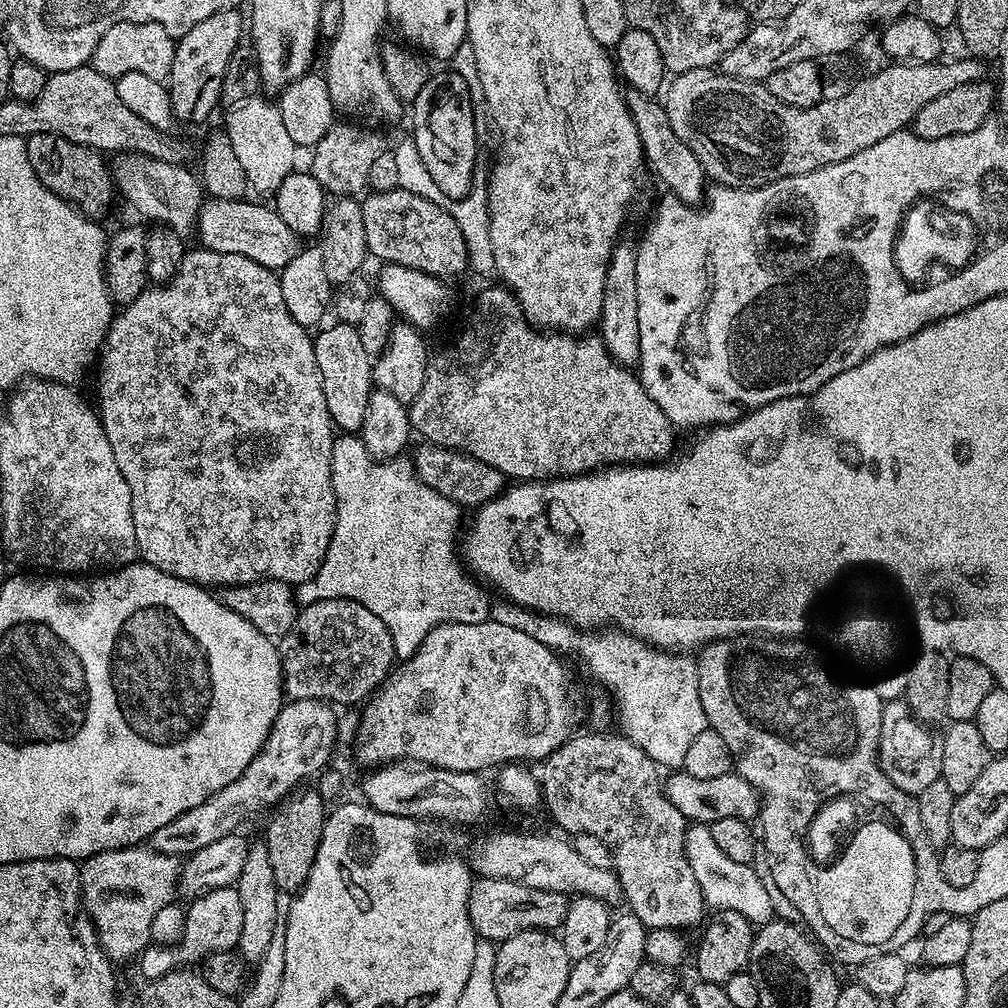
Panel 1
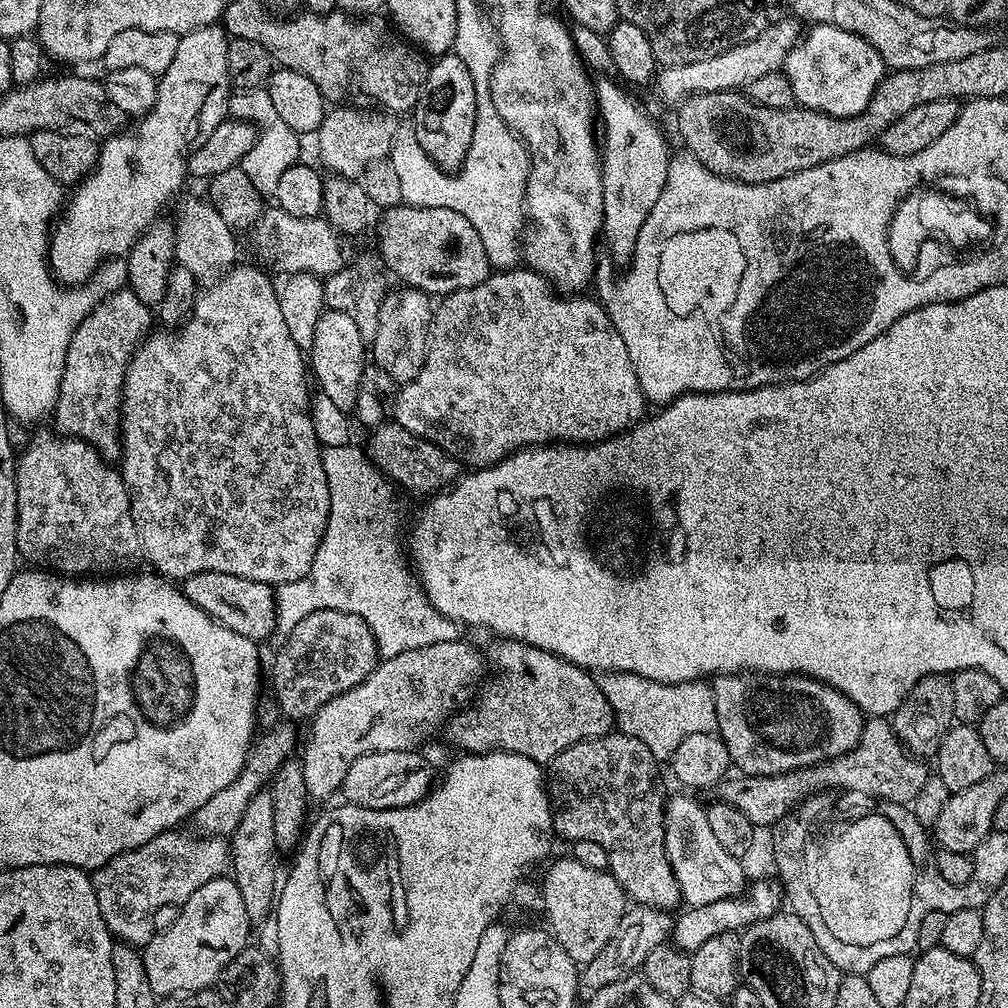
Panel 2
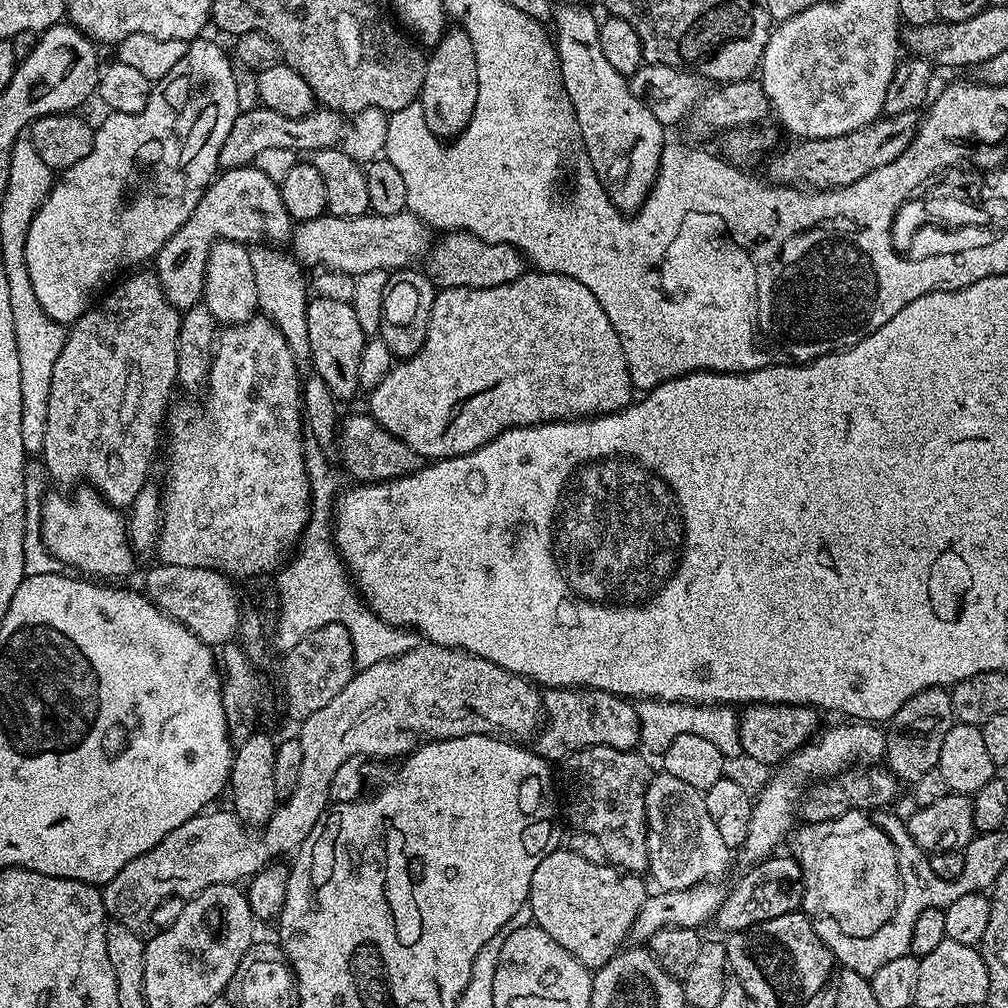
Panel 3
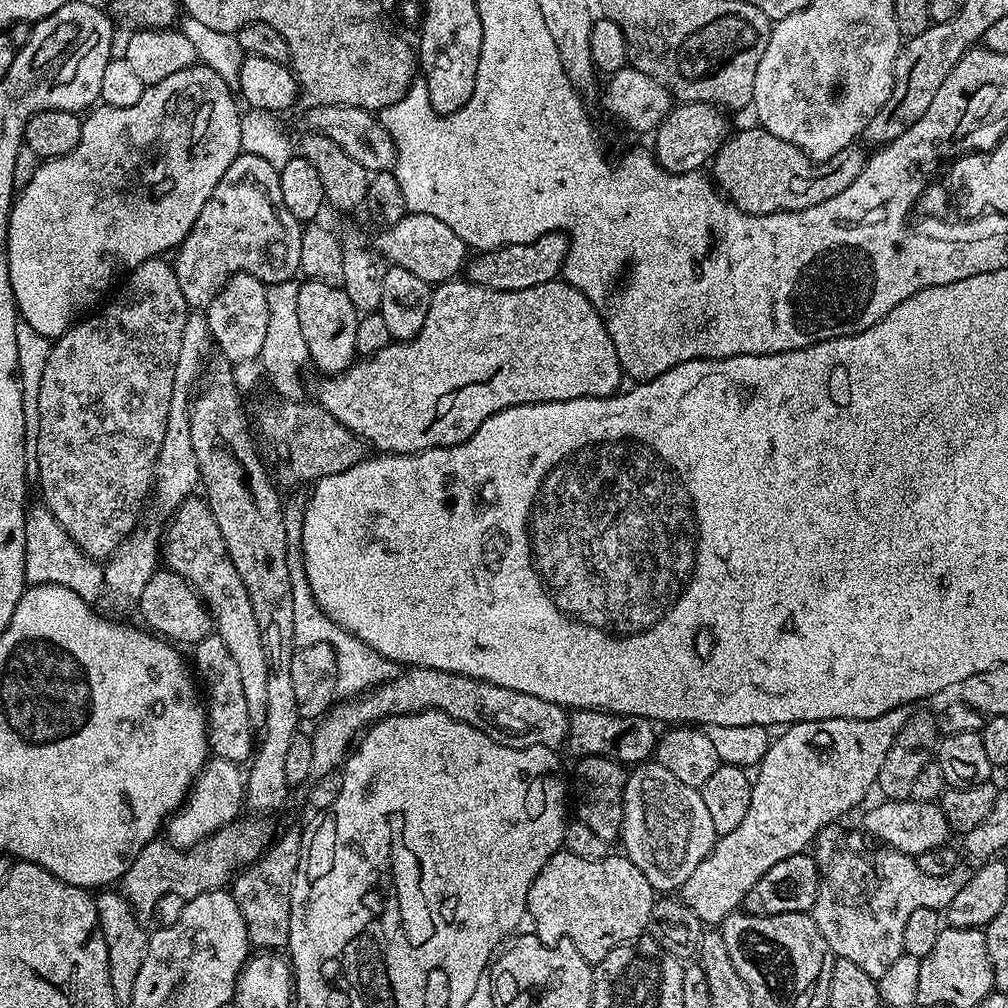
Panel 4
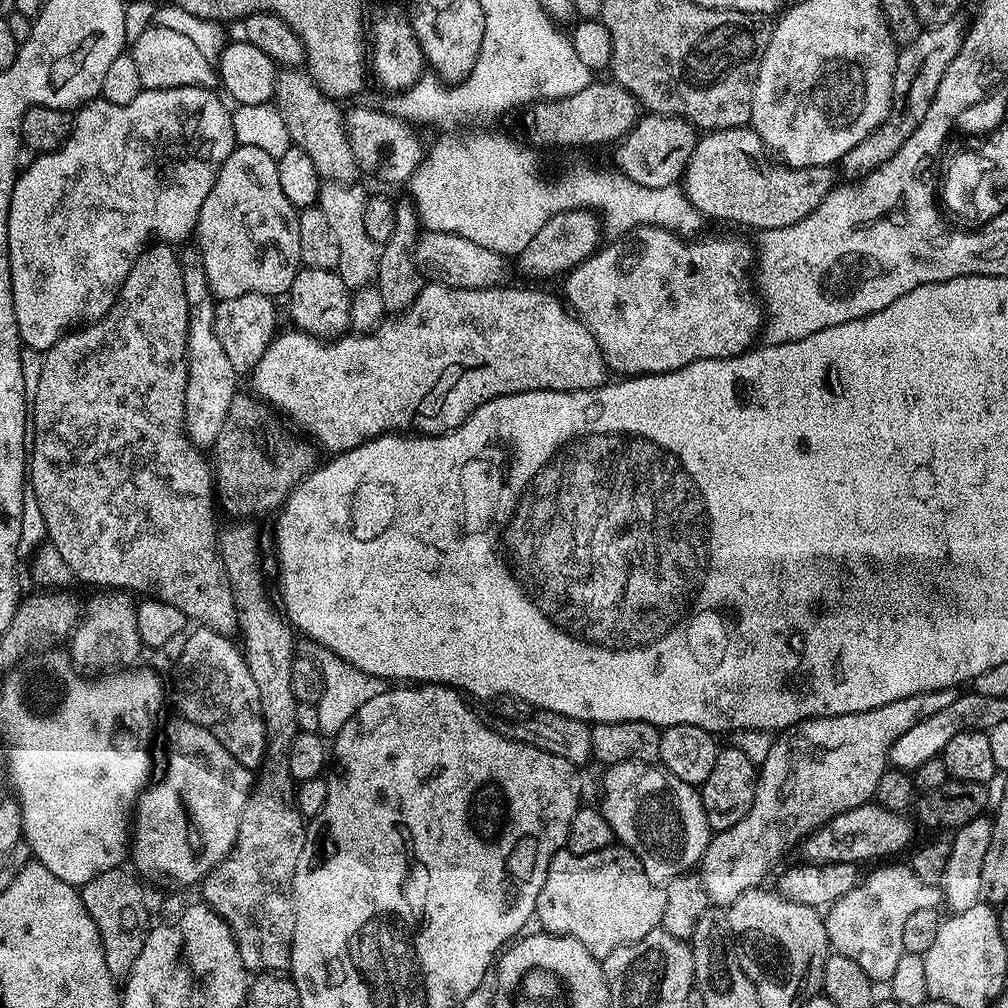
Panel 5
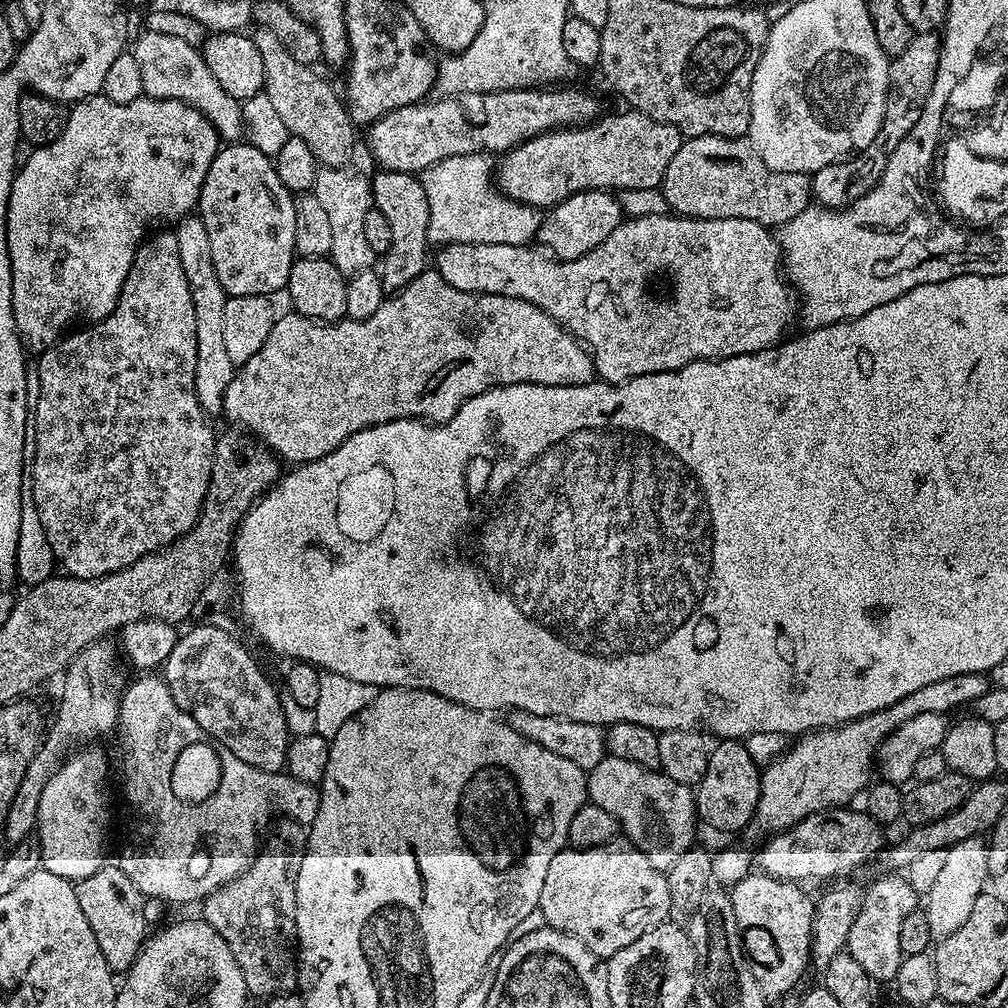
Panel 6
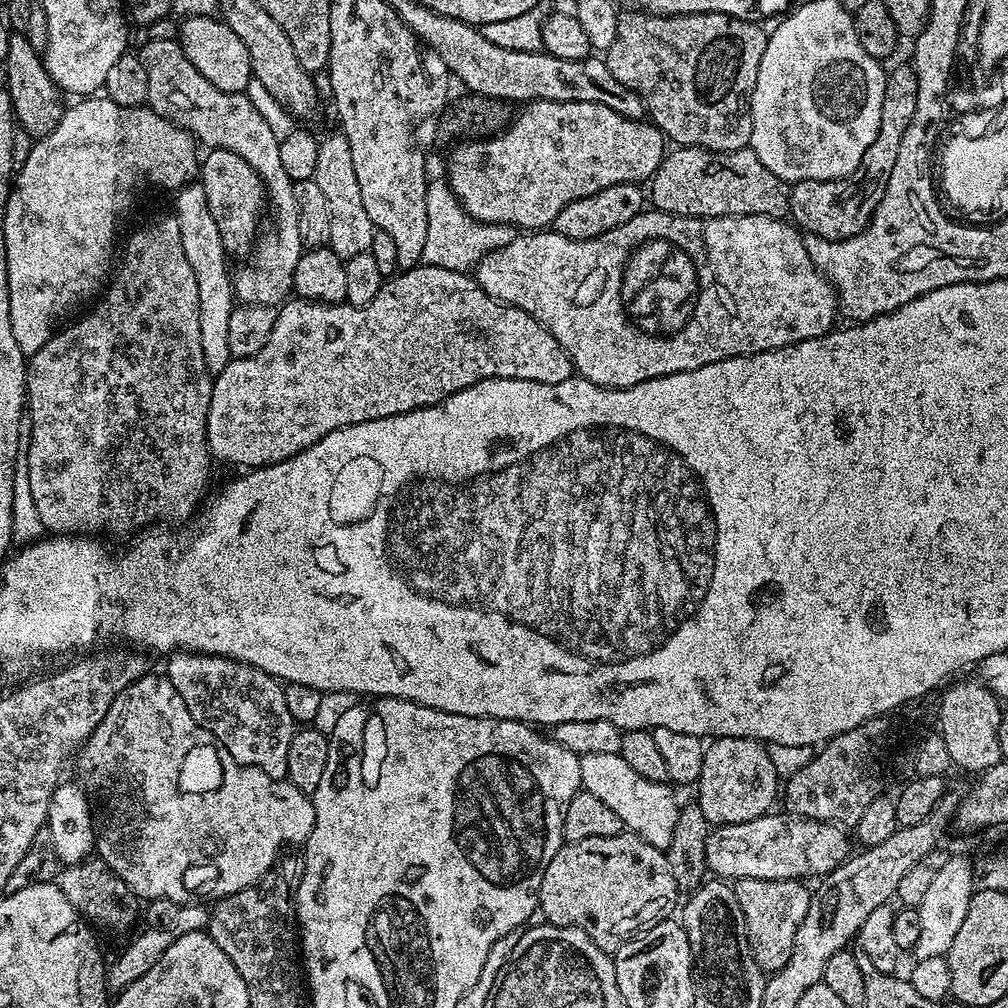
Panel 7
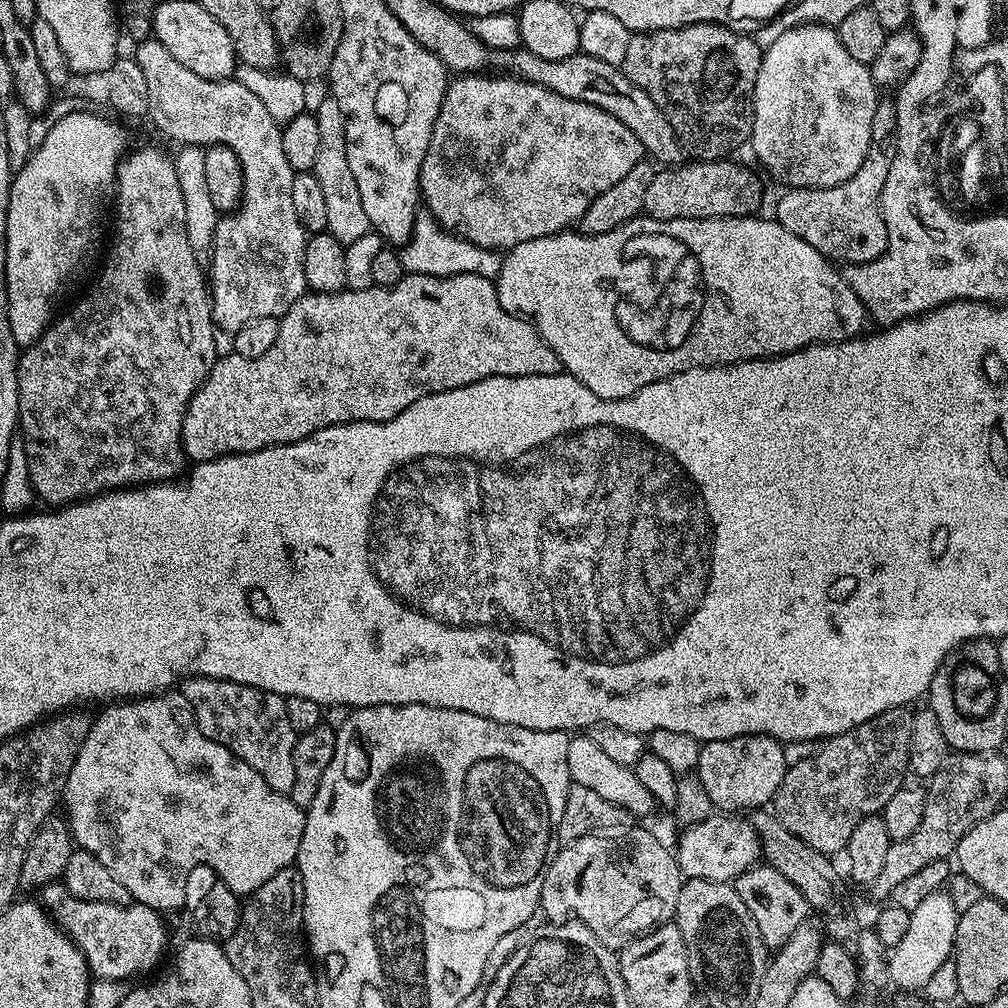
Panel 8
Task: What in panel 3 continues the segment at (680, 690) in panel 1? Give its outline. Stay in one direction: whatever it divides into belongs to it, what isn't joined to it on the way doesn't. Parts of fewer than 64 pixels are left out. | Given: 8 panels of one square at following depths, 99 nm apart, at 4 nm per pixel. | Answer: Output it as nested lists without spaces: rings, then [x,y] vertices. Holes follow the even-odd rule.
[[[641,699],[636,704],[636,713],[640,719],[640,744],[648,747],[649,753],[663,754],[670,742],[681,734],[698,734],[698,738],[714,742],[726,758],[741,755],[740,717],[735,707],[727,704],[689,704],[683,700]]]

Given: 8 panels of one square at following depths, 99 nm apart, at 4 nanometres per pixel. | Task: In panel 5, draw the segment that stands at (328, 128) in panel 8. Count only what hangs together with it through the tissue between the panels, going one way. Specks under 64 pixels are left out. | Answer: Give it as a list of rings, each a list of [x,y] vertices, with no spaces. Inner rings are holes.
[[[321,183],[318,207],[326,219],[334,238],[338,241],[338,266],[335,272],[342,278],[342,282],[349,290],[364,288],[367,284],[375,284],[378,274],[378,262],[380,261],[381,245],[366,234],[364,210],[366,210],[366,198],[369,193],[359,188],[359,183],[333,184]]]

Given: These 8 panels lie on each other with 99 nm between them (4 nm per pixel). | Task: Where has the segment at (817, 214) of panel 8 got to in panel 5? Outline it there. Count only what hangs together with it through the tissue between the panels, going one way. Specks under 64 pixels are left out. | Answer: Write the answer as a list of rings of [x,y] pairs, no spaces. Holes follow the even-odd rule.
[[[955,16],[950,18],[950,22],[925,27],[918,34],[918,38],[914,38],[914,42],[899,49],[892,83],[892,108],[884,121],[870,134],[866,134],[866,138],[862,138],[862,142],[858,142],[858,146],[854,146],[854,150],[850,150],[838,162],[842,176],[844,171],[845,181],[861,180],[866,174],[882,166],[882,162],[894,158],[894,154],[902,150],[906,138],[910,138],[910,134],[918,130],[922,118],[926,118],[926,110],[930,110],[930,102],[938,90],[938,82],[942,82],[942,74],[946,74],[958,50],[962,50],[966,35],[966,24],[962,21],[960,16]]]

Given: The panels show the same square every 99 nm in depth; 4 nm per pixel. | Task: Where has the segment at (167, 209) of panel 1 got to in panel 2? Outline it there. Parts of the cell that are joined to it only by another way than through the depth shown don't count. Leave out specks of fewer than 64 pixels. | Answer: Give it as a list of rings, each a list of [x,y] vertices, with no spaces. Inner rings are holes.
[[[207,199],[179,201],[174,227],[176,230],[176,260],[179,267],[190,270],[198,282],[211,282],[220,279],[229,268],[237,263],[236,236],[234,228],[222,220]]]

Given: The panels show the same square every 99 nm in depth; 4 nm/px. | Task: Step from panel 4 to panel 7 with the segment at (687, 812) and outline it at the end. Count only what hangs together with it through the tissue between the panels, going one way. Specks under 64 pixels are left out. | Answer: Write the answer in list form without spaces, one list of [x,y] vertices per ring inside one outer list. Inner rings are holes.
[[[586,754],[580,757],[580,787],[583,791],[594,794],[618,818],[622,818],[625,829],[638,838],[650,842],[650,846],[667,849],[670,838],[674,838],[674,826],[678,823],[678,814],[682,807],[681,801],[676,801],[673,789],[668,784],[650,782],[642,778],[620,757],[614,754]]]

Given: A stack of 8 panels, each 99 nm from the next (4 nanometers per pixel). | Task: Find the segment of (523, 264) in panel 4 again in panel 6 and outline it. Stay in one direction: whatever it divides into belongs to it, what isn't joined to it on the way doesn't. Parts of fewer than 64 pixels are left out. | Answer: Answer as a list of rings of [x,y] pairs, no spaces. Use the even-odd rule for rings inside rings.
[[[589,188],[587,192],[576,192],[561,204],[547,209],[536,232],[536,240],[541,249],[547,250],[557,260],[573,260],[590,254],[626,219],[624,208],[611,191],[602,188]]]

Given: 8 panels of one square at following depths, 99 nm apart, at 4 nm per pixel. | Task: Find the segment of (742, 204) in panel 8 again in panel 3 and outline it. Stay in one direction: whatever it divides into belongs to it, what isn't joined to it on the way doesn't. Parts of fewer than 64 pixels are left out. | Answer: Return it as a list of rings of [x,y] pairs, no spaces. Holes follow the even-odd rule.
[[[916,112],[881,115],[879,120],[874,120],[858,130],[850,130],[850,134],[842,134],[838,138],[797,139],[789,148],[781,147],[775,154],[767,157],[767,179],[776,186],[804,185],[812,190],[850,186],[858,182],[858,178],[866,178],[866,174],[878,170],[878,166],[886,166],[897,160],[915,138],[920,121],[921,117]]]

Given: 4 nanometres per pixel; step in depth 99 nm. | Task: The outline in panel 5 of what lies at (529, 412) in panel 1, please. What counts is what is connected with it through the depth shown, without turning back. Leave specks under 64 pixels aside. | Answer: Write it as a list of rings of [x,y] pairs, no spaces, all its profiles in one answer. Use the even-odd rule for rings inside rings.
[[[435,282],[425,283],[407,311],[399,313],[395,318],[385,319],[380,327],[367,334],[345,334],[339,340],[325,342],[317,340],[315,336],[308,336],[305,332],[291,330],[277,335],[270,342],[266,354],[256,363],[250,373],[250,379],[255,393],[261,399],[267,400],[273,407],[289,412],[298,423],[302,424],[308,433],[322,448],[329,448],[329,453],[339,454],[364,444],[367,440],[375,440],[379,436],[389,434],[419,434],[421,436],[443,436],[452,432],[478,406],[490,402],[494,398],[502,398],[519,392],[585,392],[591,388],[601,388],[609,379],[610,369],[604,360],[602,350],[594,338],[594,334],[585,326],[583,320],[577,318],[571,311],[566,310],[566,304],[559,295],[551,296],[543,292],[543,287],[528,286],[532,288],[451,288],[445,284]]]

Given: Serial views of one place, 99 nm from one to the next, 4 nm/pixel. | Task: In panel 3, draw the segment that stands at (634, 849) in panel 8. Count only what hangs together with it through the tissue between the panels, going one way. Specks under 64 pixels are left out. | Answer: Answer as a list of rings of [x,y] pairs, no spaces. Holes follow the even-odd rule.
[[[557,850],[538,862],[538,870],[534,870],[534,878],[530,878],[527,907],[532,909],[532,918],[537,928],[546,930],[558,946],[570,950],[578,962],[582,962],[590,970],[601,968],[610,958],[621,951],[620,944],[629,939],[634,918],[638,918],[638,910],[642,910],[646,899],[644,884],[635,872],[626,872],[622,868],[609,863],[595,864],[586,862],[586,858],[578,858],[578,854],[567,850]]]

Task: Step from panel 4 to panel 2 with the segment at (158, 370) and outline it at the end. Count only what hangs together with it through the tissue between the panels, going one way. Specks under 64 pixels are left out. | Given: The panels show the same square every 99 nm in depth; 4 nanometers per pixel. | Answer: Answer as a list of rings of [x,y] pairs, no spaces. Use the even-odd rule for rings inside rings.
[[[125,286],[120,291],[110,294],[74,330],[66,354],[66,370],[62,370],[62,386],[58,390],[58,402],[54,413],[55,427],[65,436],[74,436],[85,440],[100,452],[109,462],[121,459],[120,447],[120,404],[124,401],[124,379],[128,364],[136,349],[144,342],[144,337],[153,331],[154,312],[149,305],[138,298],[131,288]]]

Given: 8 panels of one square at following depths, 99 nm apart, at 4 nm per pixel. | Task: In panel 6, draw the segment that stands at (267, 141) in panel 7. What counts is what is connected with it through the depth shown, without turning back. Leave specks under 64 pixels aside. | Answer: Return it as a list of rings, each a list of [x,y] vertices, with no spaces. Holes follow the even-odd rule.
[[[144,32],[137,38],[136,48],[133,47],[131,53],[134,58],[138,58],[145,97],[154,100],[183,100],[185,104],[194,105],[213,124],[221,141],[236,142],[245,135],[241,101],[222,90],[218,78],[210,74],[210,66],[206,66],[197,45],[195,48],[190,41],[172,32]]]

